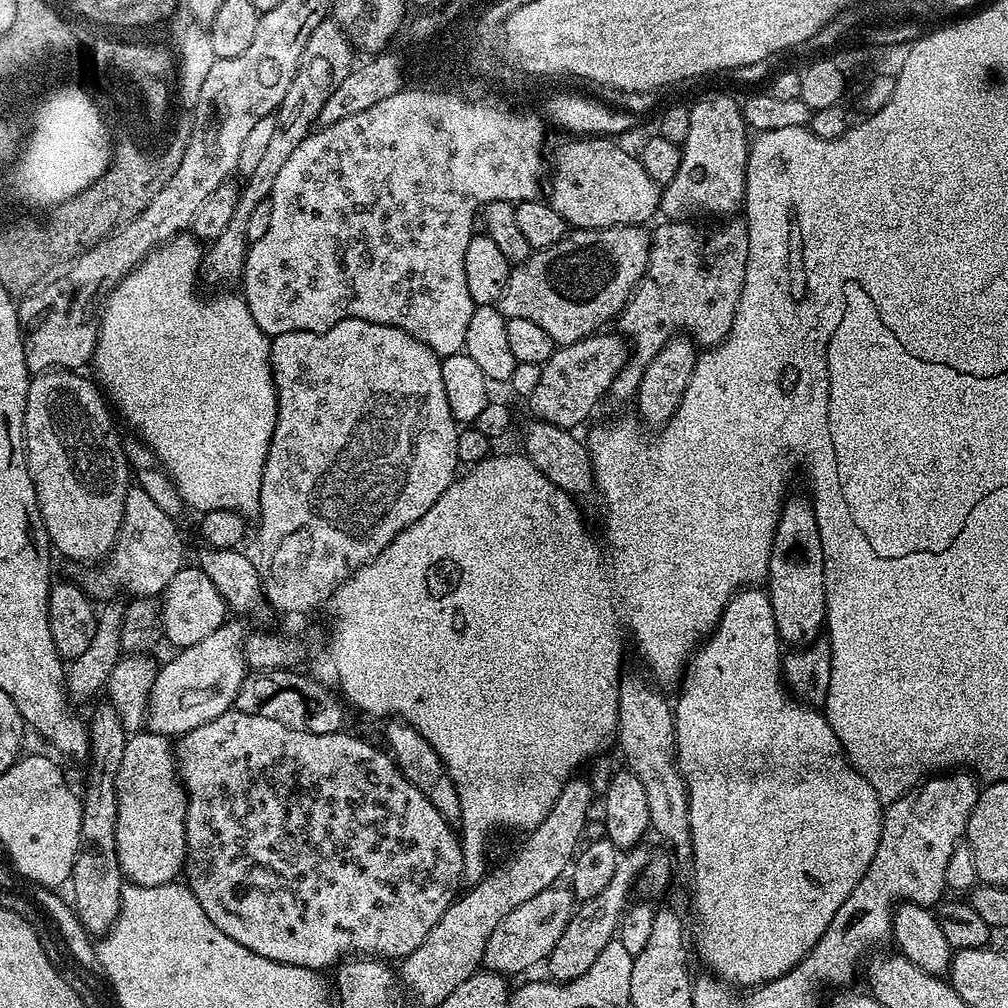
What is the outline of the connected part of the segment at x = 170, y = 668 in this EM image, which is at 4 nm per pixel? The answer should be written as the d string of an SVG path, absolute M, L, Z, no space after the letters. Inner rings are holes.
M236 618L229 619L214 634L175 653L173 660L159 665L148 695L147 731L179 738L184 733L218 718L235 705L236 695L246 675L244 638L246 629Z

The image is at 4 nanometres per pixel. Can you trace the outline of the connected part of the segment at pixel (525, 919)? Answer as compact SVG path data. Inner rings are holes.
M553 886L534 894L528 902L522 902L518 910L510 910L498 926L494 926L494 934L484 947L482 964L489 972L509 974L508 972L524 972L536 963L547 961L554 950L558 938L562 938L562 930L566 930L568 920L574 911L574 897L571 887Z

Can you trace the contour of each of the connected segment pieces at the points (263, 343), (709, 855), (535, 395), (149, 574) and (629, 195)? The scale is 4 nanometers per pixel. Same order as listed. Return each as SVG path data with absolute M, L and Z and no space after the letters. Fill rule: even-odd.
M177 234L172 239L153 248L131 272L125 273L117 281L112 291L107 293L106 299L103 301L103 304L105 303L104 313L101 316L99 313L98 316L96 348L92 351L90 364L91 367L96 367L97 377L95 376L95 379L98 381L103 395L111 401L114 408L114 403L116 403L115 411L118 416L118 411L120 411L121 418L136 431L133 433L152 449L160 467L168 473L178 494L184 499L185 505L189 509L197 508L197 513L200 514L214 510L230 510L241 514L255 513L260 507L260 482L264 459L268 453L268 443L276 425L276 388L272 385L272 364L268 349L270 338L258 326L258 322L254 322L243 295L212 296L209 300L203 300L202 297L192 293L192 287L196 284L196 276L198 280L200 272L201 255L201 241L191 234Z
M749 586L736 593L729 600L716 623L716 629L693 651L679 681L680 697L674 700L674 719L676 722L676 763L688 786L688 817L692 835L692 904L700 919L700 941L696 948L704 959L711 975L721 979L729 986L741 984L747 990L762 984L769 984L779 976L785 976L794 965L822 938L826 926L838 914L838 906L850 898L850 890L862 882L862 874L878 850L880 827L884 821L882 802L874 794L874 786L866 782L861 772L852 767L844 755L842 746L830 730L828 719L823 711L797 702L790 695L782 679L782 641L776 632L774 610L768 601L767 591Z
M595 332L573 344L557 347L548 361L540 365L538 386L534 386L526 400L537 421L576 430L591 414L600 398L607 395L614 378L628 363L630 356L622 336L604 334Z
M138 486L129 487L124 499L124 517L120 535L111 552L99 565L100 584L108 592L129 592L132 598L154 598L163 593L174 574L185 567L184 544L180 532L169 513L158 510L154 498Z
M580 138L557 148L554 158L550 160L552 178L550 180L550 197L548 202L565 223L575 228L609 228L610 226L626 226L627 224L647 225L652 215L657 215L662 195L661 185L646 174L639 155L619 148L608 138Z

